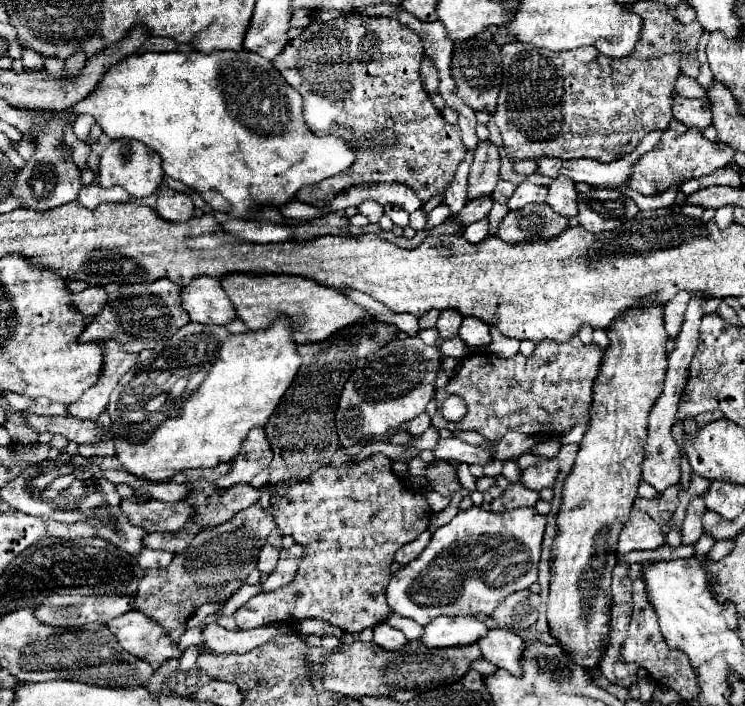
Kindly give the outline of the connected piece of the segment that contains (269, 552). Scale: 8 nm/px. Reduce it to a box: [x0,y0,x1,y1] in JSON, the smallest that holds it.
[257,543,279,573]

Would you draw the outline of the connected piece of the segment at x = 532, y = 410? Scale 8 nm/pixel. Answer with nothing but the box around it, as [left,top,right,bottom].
[433,335,603,441]

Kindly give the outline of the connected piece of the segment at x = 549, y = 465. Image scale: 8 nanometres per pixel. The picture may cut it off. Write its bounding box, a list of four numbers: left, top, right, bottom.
[521,457,559,491]

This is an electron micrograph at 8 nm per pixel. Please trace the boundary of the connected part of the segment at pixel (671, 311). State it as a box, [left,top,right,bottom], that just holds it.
[665,291,691,337]

